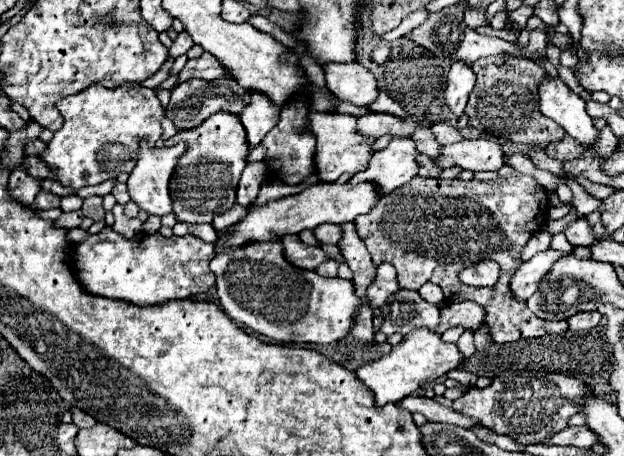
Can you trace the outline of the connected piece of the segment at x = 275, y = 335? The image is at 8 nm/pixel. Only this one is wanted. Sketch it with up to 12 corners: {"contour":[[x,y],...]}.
{"contour":[[280,240],[214,242],[224,312],[276,342],[332,344],[352,280],[284,260]]}

